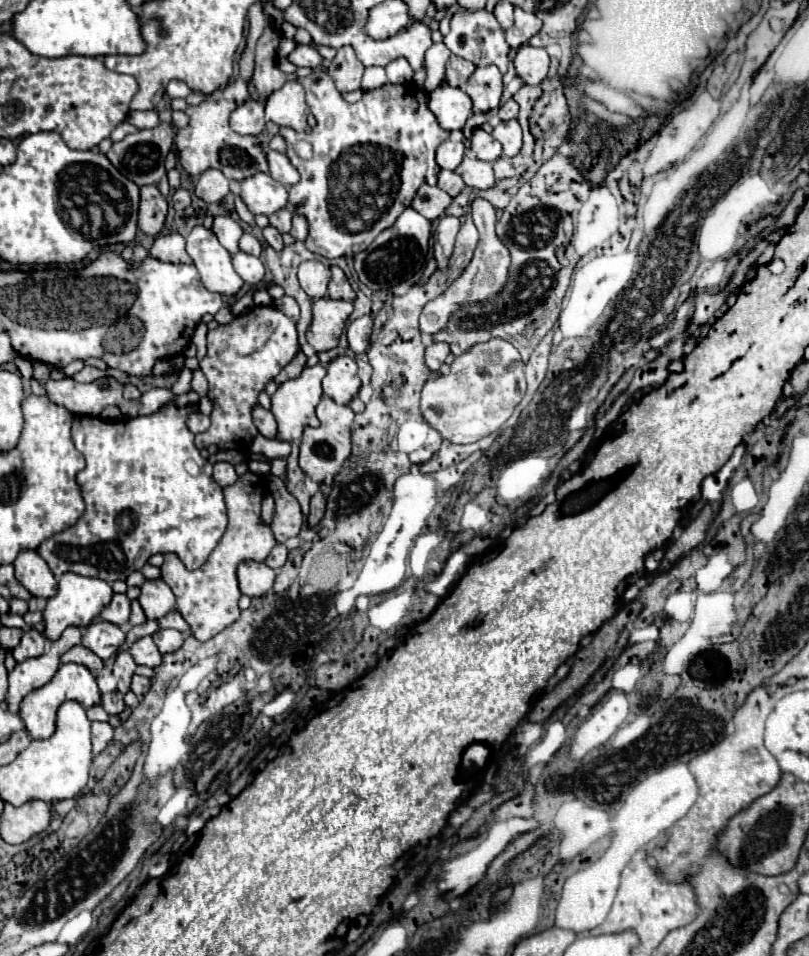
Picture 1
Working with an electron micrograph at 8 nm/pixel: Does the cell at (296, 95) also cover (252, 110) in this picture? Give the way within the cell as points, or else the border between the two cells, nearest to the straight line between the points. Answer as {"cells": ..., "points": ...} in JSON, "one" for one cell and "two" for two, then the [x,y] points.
{"cells":"two","points":[[264,101],[265,115],[267,121]]}

